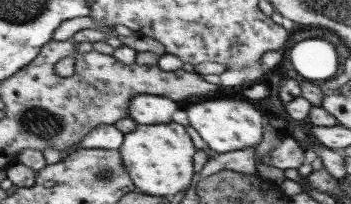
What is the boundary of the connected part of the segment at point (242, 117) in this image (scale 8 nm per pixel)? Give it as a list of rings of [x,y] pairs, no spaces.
[[[238,89],[188,105],[185,111],[190,124],[217,153],[256,147],[263,141],[263,114],[255,104],[245,100]]]

